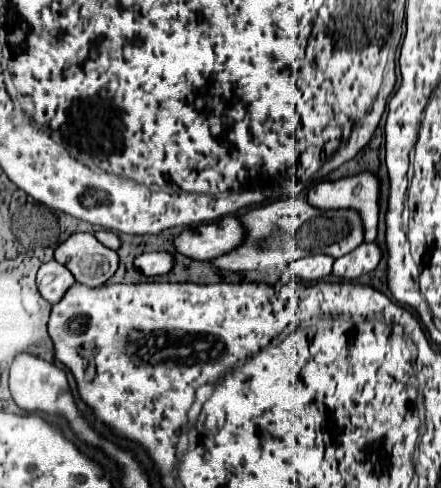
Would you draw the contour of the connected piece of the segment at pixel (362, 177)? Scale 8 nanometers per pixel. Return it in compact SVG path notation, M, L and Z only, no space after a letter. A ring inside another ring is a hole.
M362 172L334 182L318 182L312 190L308 190L306 200L314 204L314 208L322 210L356 208L358 216L362 216L364 242L376 240L378 178L374 174Z

